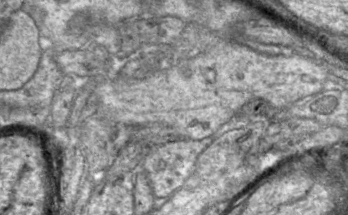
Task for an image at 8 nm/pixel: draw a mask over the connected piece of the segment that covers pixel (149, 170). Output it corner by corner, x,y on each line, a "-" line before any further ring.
214,136
201,140
179,139
155,146
144,158
140,169
143,170
149,180
155,197
169,198
180,189
194,171
198,156
213,142

